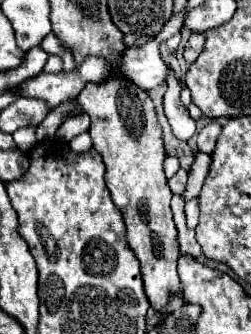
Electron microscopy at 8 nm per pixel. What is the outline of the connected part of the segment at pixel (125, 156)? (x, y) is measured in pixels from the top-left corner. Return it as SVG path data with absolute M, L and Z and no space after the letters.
M119 74L101 84L85 86L77 102L83 106L83 112L91 116L89 134L93 138L93 148L103 156L107 166L107 188L113 204L123 214L127 244L141 264L145 296L155 312L165 312L169 300L181 290L177 274L179 240L169 206L173 192L169 190L167 176L163 172L163 160L167 154L155 106L145 90Z

